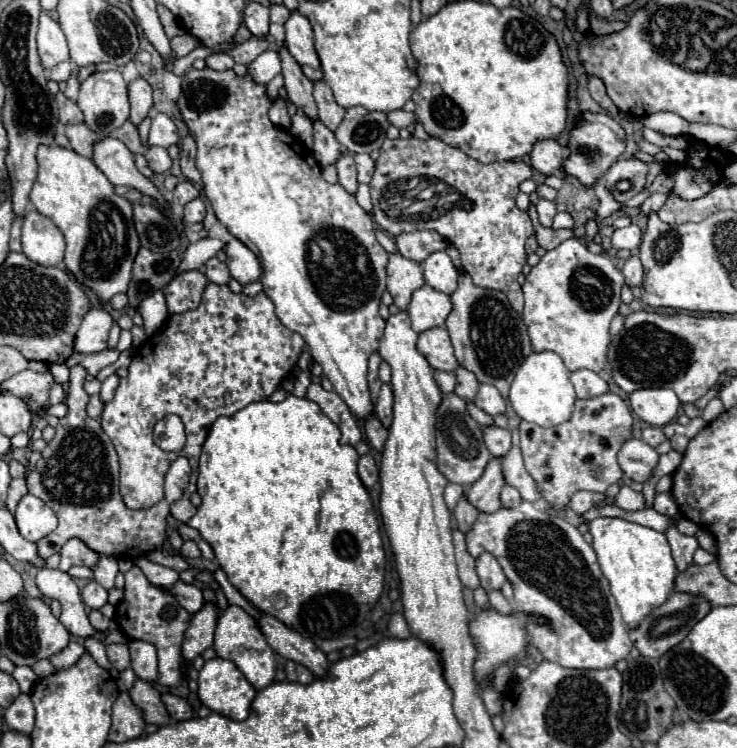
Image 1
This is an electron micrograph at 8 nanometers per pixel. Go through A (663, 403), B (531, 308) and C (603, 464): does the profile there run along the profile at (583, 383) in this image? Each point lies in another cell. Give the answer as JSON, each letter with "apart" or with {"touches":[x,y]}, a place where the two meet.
{"A":"apart","B":{"touches":[587,368]},"C":{"touches":[592,397]}}

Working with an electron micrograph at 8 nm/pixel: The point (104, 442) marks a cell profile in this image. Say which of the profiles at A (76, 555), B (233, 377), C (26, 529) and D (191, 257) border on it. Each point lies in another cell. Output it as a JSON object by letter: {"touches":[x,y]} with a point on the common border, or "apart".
{"A":{"touches":[82,542]},"B":{"touches":[119,473]},"C":{"touches":[52,512]},"D":"apart"}

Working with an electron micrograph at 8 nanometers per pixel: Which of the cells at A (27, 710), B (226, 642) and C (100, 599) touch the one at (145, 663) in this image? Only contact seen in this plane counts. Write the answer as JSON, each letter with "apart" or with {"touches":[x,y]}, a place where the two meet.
{"A":"apart","B":"apart","C":"apart"}

